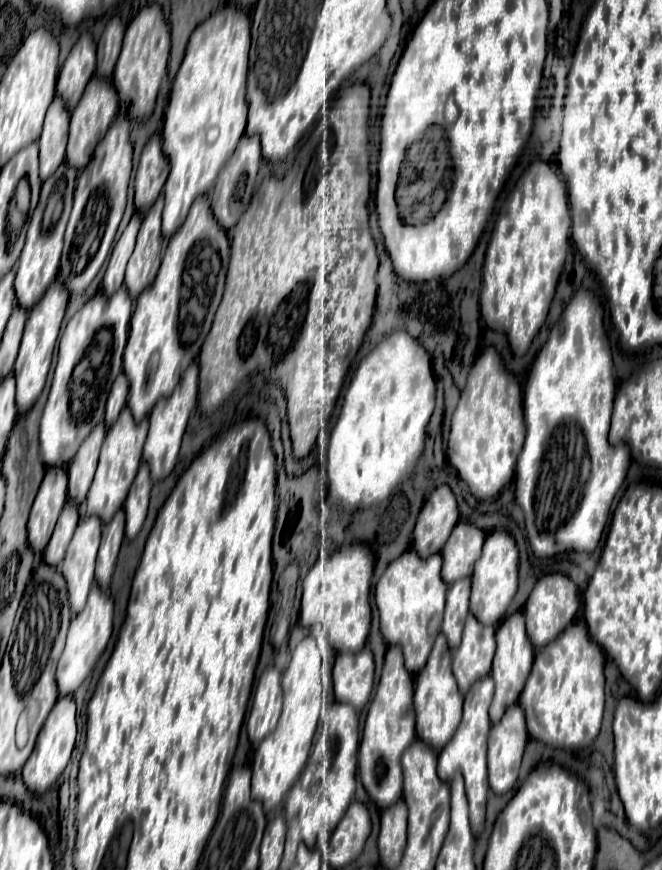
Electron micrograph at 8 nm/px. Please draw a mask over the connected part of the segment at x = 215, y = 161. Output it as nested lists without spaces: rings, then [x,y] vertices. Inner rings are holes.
[[[236,4],[218,8],[212,12],[190,36],[184,60],[180,64],[180,70],[172,82],[168,108],[164,114],[164,154],[170,160],[170,174],[164,184],[164,214],[162,214],[162,236],[164,240],[178,230],[178,226],[184,222],[190,204],[200,194],[206,194],[214,180],[228,160],[228,156],[234,152],[240,136],[246,128],[246,76],[248,76],[248,50],[250,50],[250,18],[246,10],[238,8]]]

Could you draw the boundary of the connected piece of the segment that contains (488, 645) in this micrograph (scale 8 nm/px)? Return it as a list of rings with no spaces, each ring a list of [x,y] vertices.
[[[474,614],[466,616],[460,646],[452,656],[452,674],[462,694],[466,694],[466,690],[478,678],[490,672],[496,648],[494,632],[496,632],[494,626],[484,626],[474,618]]]

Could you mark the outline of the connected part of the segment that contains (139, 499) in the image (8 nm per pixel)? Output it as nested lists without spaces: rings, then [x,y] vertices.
[[[142,462],[140,470],[136,474],[136,482],[132,482],[132,490],[128,492],[128,498],[124,502],[124,514],[126,514],[126,538],[134,538],[146,518],[148,510],[148,498],[150,498],[150,470],[148,464]]]

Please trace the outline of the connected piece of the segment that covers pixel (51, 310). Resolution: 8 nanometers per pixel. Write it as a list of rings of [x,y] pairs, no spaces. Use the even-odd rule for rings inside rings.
[[[56,278],[52,286],[48,286],[48,290],[44,292],[44,298],[40,298],[40,302],[36,302],[36,306],[32,306],[32,310],[28,312],[28,322],[24,326],[20,352],[18,352],[16,366],[14,366],[18,414],[24,414],[26,410],[30,410],[30,406],[36,402],[36,398],[40,396],[44,388],[44,382],[50,370],[50,362],[52,362],[52,352],[54,352],[56,338],[60,332],[60,322],[64,318],[66,302],[68,302],[68,290],[64,290],[64,286],[60,286],[60,280]]]

